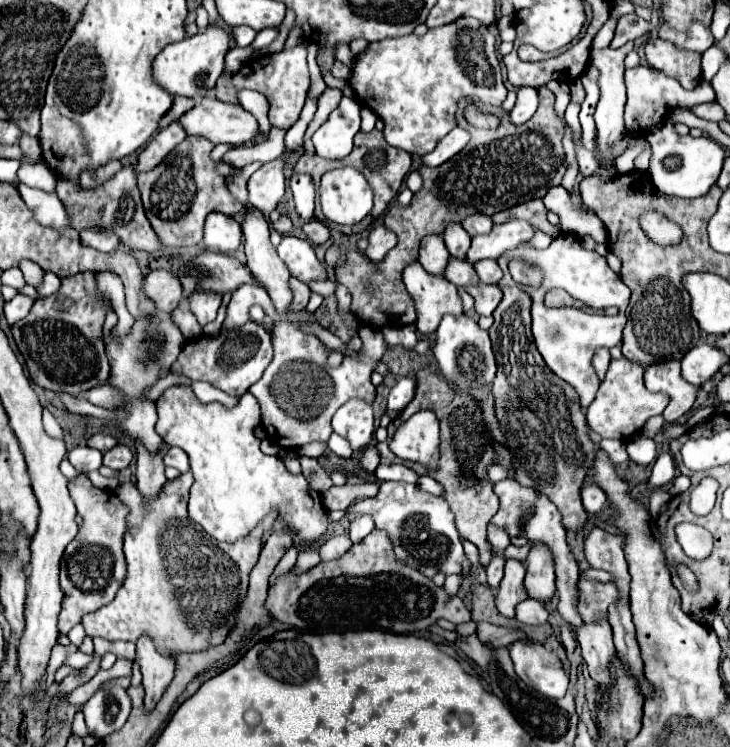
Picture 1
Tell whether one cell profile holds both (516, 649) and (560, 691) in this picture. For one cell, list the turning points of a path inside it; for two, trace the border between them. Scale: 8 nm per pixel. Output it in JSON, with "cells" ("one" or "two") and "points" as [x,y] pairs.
{"cells":"one","points":[[559,685]]}

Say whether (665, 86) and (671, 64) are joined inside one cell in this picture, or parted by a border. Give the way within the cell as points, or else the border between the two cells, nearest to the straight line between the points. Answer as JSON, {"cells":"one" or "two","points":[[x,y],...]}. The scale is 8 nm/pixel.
{"cells":"two","points":[[649,66],[658,69],[658,71],[662,70],[662,73],[679,81],[680,85],[687,90],[695,89],[702,79]]}

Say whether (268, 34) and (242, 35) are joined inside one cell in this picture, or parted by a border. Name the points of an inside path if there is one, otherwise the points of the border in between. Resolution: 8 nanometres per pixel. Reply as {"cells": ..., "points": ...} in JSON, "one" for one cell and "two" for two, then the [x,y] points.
{"cells":"two","points":[[251,46],[251,42],[253,42],[253,40],[256,38],[257,32]]}

